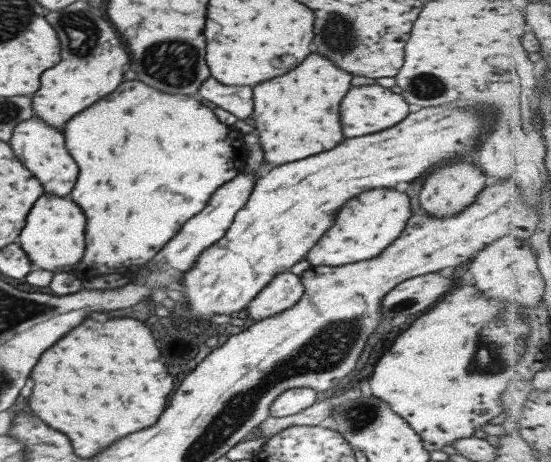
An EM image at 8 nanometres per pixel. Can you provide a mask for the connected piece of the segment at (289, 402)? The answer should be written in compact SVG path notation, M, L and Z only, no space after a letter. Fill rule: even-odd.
M308 387L287 389L280 393L270 404L269 417L282 418L292 416L307 407L310 407L316 399L316 391Z

